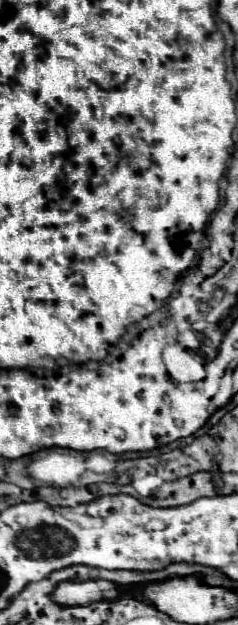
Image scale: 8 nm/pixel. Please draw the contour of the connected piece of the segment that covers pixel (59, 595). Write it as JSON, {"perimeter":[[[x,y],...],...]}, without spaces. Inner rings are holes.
{"perimeter":[[[84,581],[84,583],[60,583],[52,593],[52,599],[58,605],[90,605],[98,599],[114,599],[120,595],[120,589],[110,581]]]}

